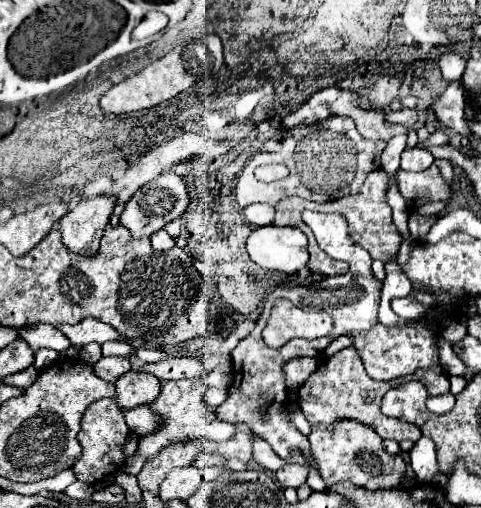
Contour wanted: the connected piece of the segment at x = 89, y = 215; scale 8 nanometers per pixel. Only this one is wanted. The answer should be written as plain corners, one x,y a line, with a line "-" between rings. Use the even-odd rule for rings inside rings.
95,197
91,201
79,203
73,211
69,211
59,223
65,247
75,255
93,257
99,251
99,241
109,223
113,207
113,197
-
75,225
81,225
81,229
75,229
-
67,229
75,229
75,233
67,233

